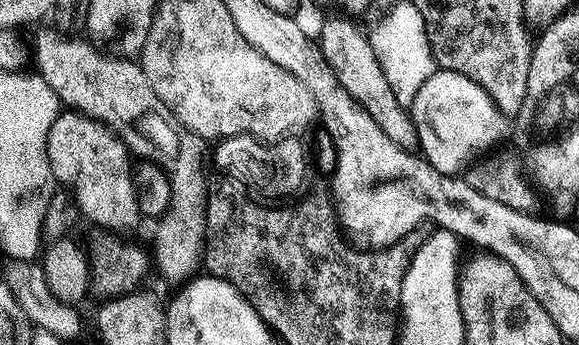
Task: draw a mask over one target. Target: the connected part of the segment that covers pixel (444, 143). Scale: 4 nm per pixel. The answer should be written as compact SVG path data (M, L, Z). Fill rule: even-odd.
M453 70L432 71L414 96L410 107L414 128L417 129L419 153L435 170L459 175L477 158L489 153L495 142L510 134L509 115L496 107L485 90L474 80Z

